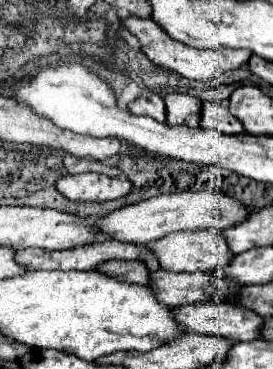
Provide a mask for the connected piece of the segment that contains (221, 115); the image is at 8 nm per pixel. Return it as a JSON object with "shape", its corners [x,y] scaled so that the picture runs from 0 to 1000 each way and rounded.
{"shape":[[[740,279],[740,328],[733,344],[755,350],[791,350],[806,360],[828,366],[879,366],[894,360],[894,339],[886,328],[872,328],[872,317],[857,317],[828,285],[813,279]]]}

